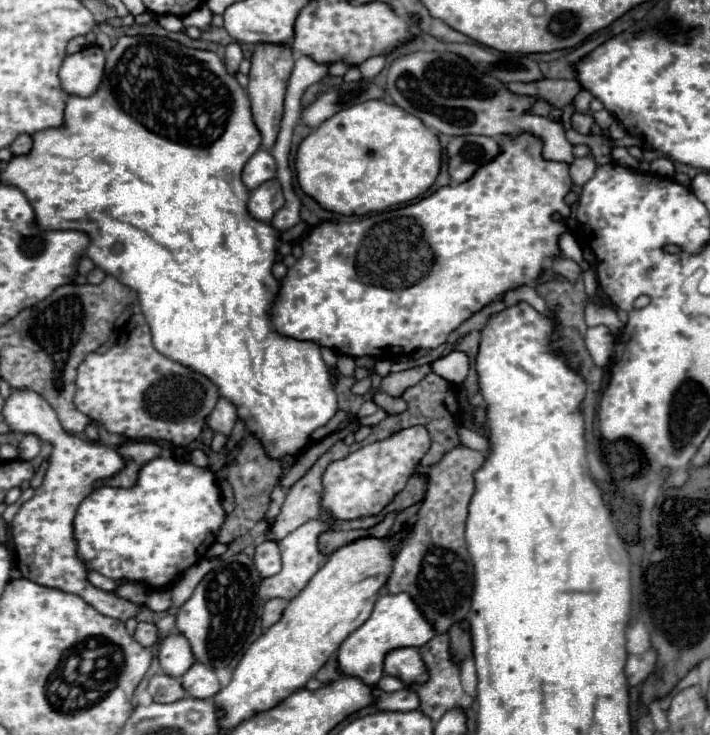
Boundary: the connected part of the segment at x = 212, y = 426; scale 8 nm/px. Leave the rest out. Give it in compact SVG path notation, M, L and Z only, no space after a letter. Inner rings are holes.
M220 399L214 407L214 411L206 417L206 427L210 431L218 431L218 433L224 433L224 435L230 435L232 427L236 425L238 421L238 415L236 415L236 407L226 401L226 399Z

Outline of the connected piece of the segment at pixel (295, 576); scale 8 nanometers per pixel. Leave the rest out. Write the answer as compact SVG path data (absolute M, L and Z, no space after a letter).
M310 519L310 521L306 521L302 527L298 527L296 531L292 531L288 537L284 537L278 543L278 549L280 549L280 555L282 555L282 571L278 575L270 577L270 579L262 579L260 589L258 589L262 601L274 599L274 597L292 599L292 597L296 597L306 587L306 583L310 581L310 577L322 565L322 555L318 551L318 537L326 529L334 529L334 523L326 523L322 519Z

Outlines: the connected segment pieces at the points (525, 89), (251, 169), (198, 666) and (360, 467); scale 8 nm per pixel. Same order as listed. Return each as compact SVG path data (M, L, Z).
M540 79L540 81L530 81L530 83L510 83L508 87L514 93L540 97L562 109L568 103L572 103L572 99L576 97L582 85L576 79L568 79L568 81L566 79Z
M266 149L256 151L242 171L242 181L250 191L274 177L276 177L276 163L274 163L272 153Z
M194 663L194 667L190 667L186 675L182 675L180 683L188 695L198 699L210 699L214 697L214 691L220 691L220 683L214 669L204 663Z
M408 427L394 435L394 439L384 439L360 447L358 451L346 455L344 459L332 461L322 477L322 503L320 507L338 521L352 521L368 515L378 515L382 509L406 487L412 469L430 449L430 435L424 427Z

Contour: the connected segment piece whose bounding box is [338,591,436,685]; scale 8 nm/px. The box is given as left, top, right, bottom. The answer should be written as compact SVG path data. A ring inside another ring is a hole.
M388 593L382 595L372 615L354 631L348 635L348 639L340 645L338 651L338 663L340 673L344 675L358 675L366 679L366 683L376 685L382 677L382 659L386 657L386 651L398 649L398 647L422 647L436 635L432 623L424 617L424 613L418 609L418 605L412 601L408 593Z

